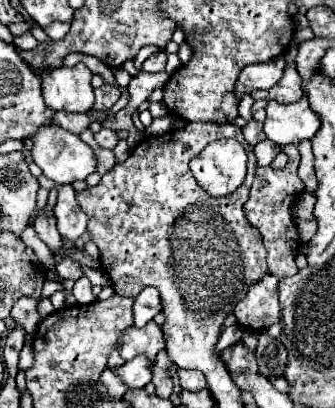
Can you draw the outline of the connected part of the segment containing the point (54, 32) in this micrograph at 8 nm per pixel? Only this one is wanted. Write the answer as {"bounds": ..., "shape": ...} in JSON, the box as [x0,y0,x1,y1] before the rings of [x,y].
{"bounds":[43,21,70,41],"shape":[[[56,21],[50,26],[47,26],[43,28],[45,33],[53,40],[53,41],[58,41],[68,33],[70,29],[70,23],[63,23]]]}

